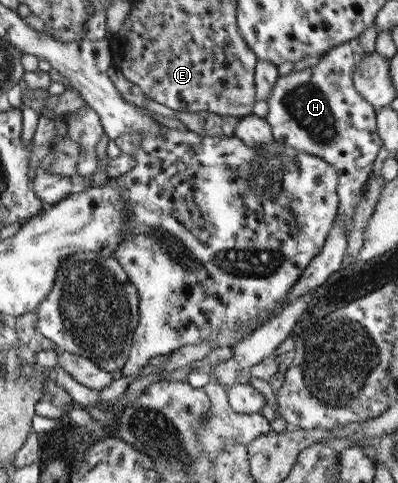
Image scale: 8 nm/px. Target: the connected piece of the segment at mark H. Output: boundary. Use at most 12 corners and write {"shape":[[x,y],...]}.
{"shape":[[357,38],[278,76],[272,139],[337,172],[351,218],[382,143],[355,89]]}

